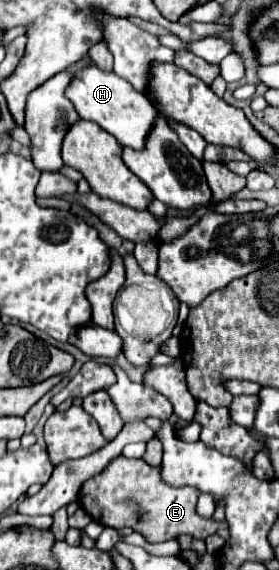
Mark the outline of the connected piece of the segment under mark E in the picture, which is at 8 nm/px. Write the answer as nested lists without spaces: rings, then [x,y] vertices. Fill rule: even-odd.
[[[124,456],[110,462],[102,474],[86,480],[80,490],[80,502],[96,522],[112,528],[130,526],[148,542],[166,542],[178,534],[206,538],[222,528],[224,522],[216,524],[212,518],[200,518],[196,514],[196,500],[198,492],[194,492],[194,488],[168,488],[168,484],[162,484],[158,468]],[[136,514],[142,518],[136,518]]]

